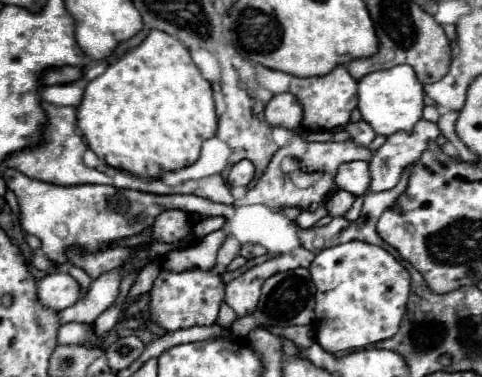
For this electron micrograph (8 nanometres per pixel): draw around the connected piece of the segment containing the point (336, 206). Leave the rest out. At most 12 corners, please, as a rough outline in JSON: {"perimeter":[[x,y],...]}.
{"perimeter":[[336,190],[328,200],[328,216],[344,216],[354,194]]}

